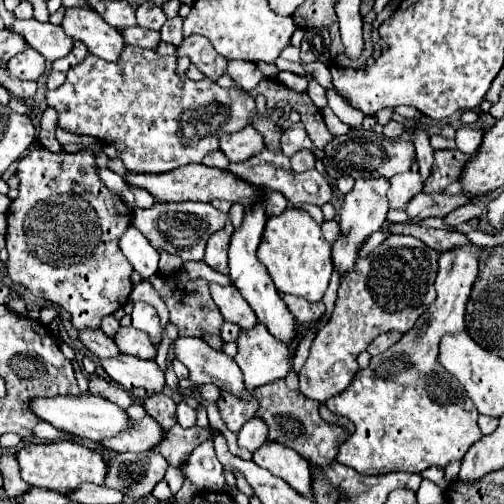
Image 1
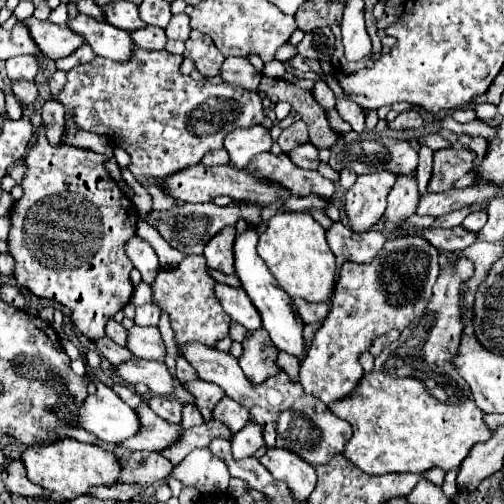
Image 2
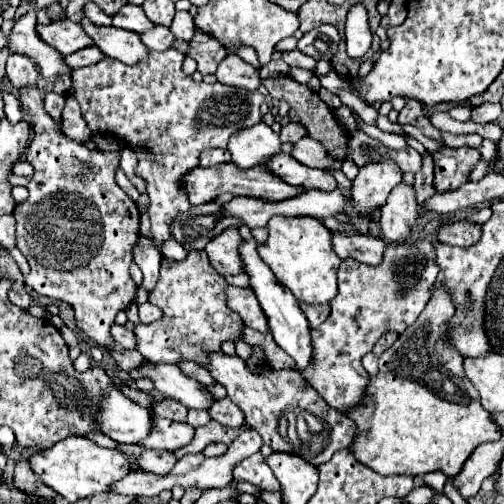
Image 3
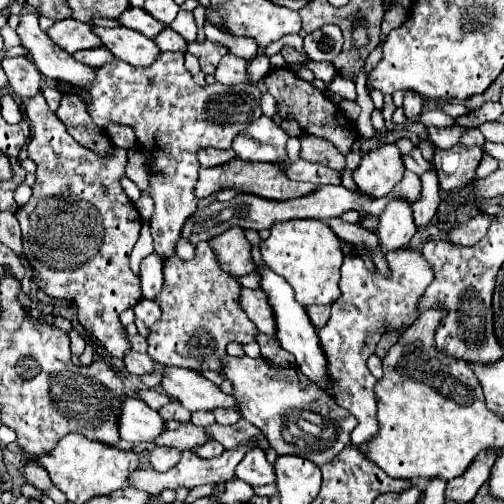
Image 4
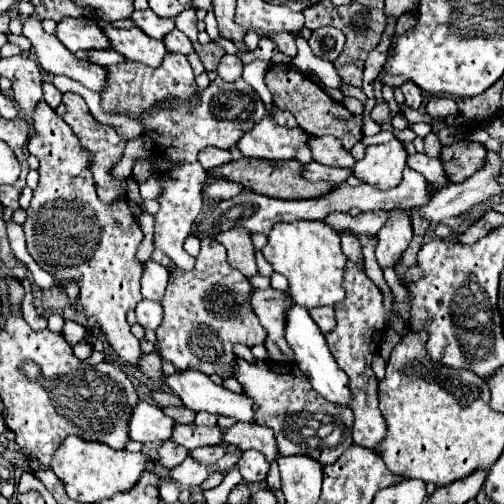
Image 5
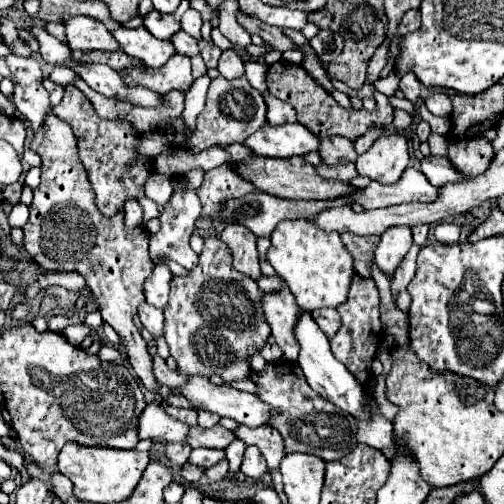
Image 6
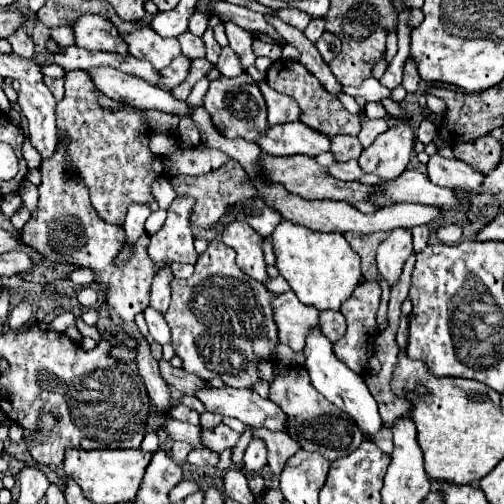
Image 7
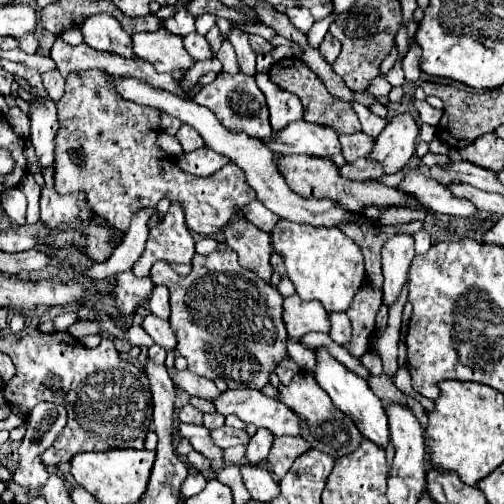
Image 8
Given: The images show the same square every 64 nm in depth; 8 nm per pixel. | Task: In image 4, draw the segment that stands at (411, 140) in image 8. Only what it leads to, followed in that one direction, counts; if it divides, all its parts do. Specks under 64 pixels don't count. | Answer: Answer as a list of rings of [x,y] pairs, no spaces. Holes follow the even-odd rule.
[[[382,144],[362,158],[352,178],[362,196],[382,198],[402,180],[402,174],[404,166],[400,164],[400,150],[394,144]]]

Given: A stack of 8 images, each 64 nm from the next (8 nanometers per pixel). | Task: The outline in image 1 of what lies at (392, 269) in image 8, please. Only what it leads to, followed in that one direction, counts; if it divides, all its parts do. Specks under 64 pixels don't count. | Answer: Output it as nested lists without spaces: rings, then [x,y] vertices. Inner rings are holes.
[[[404,172],[404,174],[396,174],[390,180],[390,188],[388,188],[388,200],[390,200],[390,208],[400,208],[404,210],[404,204],[408,204],[408,200],[412,200],[412,196],[416,196],[422,190],[422,178],[420,172]]]

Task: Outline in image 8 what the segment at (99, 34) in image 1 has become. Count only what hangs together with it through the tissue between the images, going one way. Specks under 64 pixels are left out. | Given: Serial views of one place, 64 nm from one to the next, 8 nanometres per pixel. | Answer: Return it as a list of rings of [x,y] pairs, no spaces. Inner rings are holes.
[[[164,30],[132,34],[132,50],[136,58],[150,62],[158,72],[186,72],[192,66],[192,58],[184,52],[180,36],[168,36]]]

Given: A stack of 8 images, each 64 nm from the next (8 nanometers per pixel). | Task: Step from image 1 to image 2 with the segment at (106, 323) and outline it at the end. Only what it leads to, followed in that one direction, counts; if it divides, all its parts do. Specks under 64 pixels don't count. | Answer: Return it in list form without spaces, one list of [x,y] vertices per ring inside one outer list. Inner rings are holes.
[[[110,318],[106,322],[106,336],[112,338],[116,344],[122,344],[124,346],[124,338],[126,338],[126,330],[122,324],[118,324],[114,318]]]

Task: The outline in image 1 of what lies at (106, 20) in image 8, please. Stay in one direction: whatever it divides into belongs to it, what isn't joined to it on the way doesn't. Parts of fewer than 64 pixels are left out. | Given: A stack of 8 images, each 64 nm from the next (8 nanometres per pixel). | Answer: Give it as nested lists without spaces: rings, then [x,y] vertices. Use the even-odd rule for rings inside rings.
[[[34,18],[16,20],[14,24],[8,26],[8,30],[20,34],[28,46],[38,50],[50,62],[66,56],[74,44],[74,40],[68,40],[68,36],[64,36],[64,32],[60,32],[60,26],[54,26],[50,22],[42,24]]]

